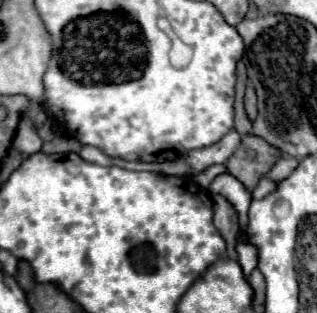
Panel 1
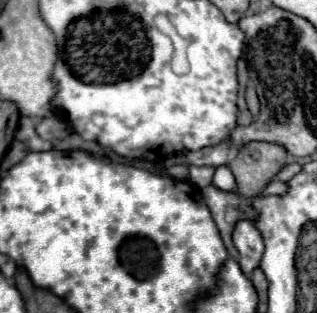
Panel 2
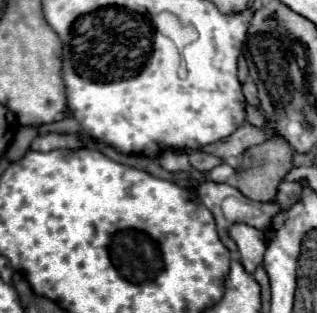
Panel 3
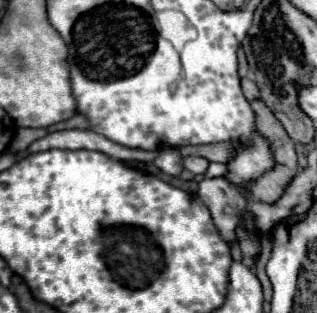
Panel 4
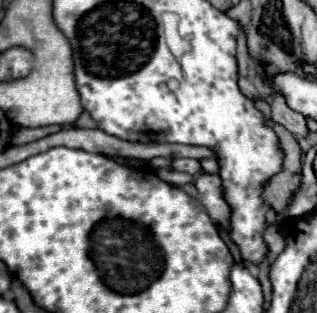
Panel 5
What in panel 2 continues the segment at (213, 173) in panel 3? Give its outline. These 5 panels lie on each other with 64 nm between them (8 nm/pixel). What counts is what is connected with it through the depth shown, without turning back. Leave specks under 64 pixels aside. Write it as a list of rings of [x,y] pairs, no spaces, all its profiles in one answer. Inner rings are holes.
[[[220,166],[216,168],[214,172],[214,178],[212,178],[212,184],[220,190],[234,190],[236,192],[236,180],[232,176],[232,170],[228,166]]]

